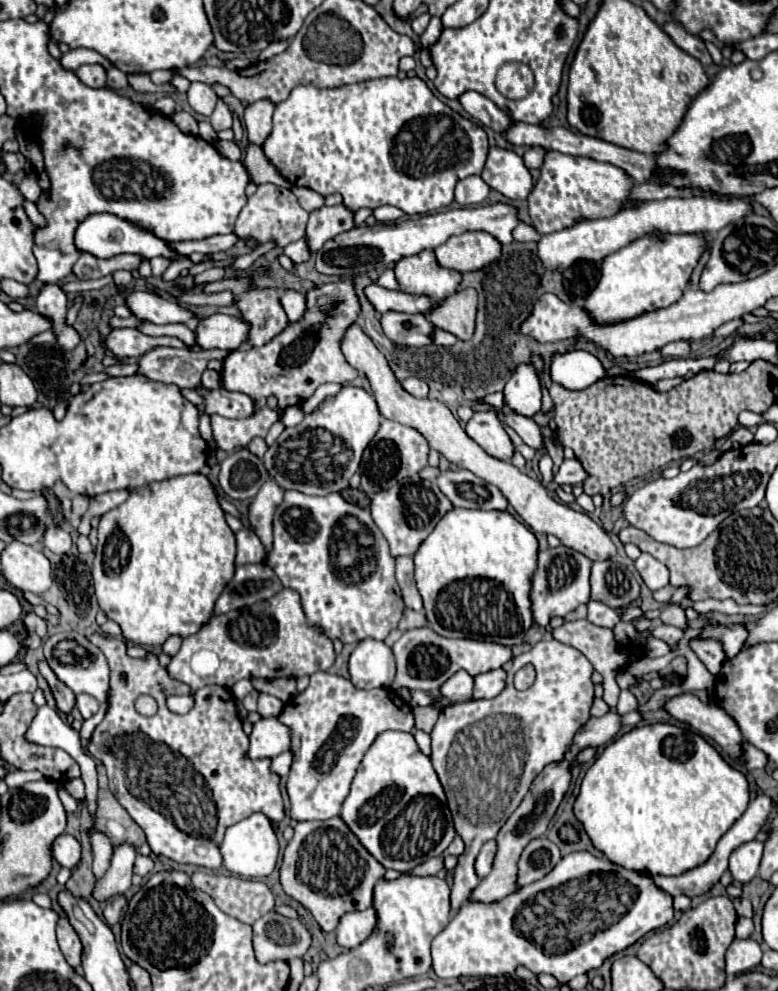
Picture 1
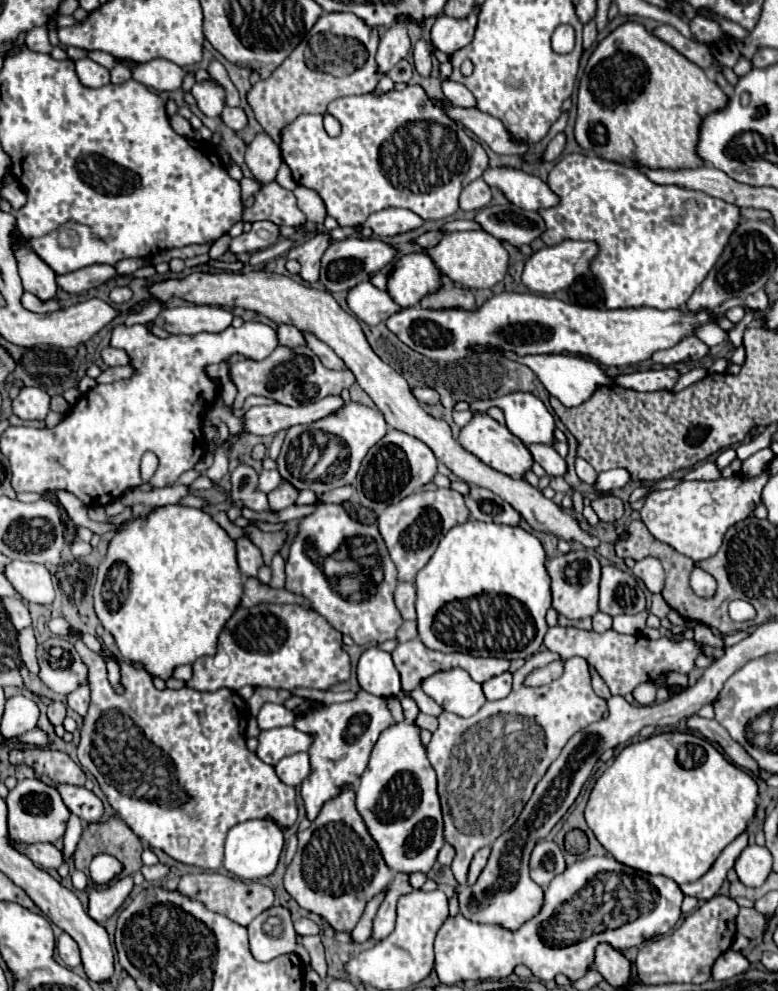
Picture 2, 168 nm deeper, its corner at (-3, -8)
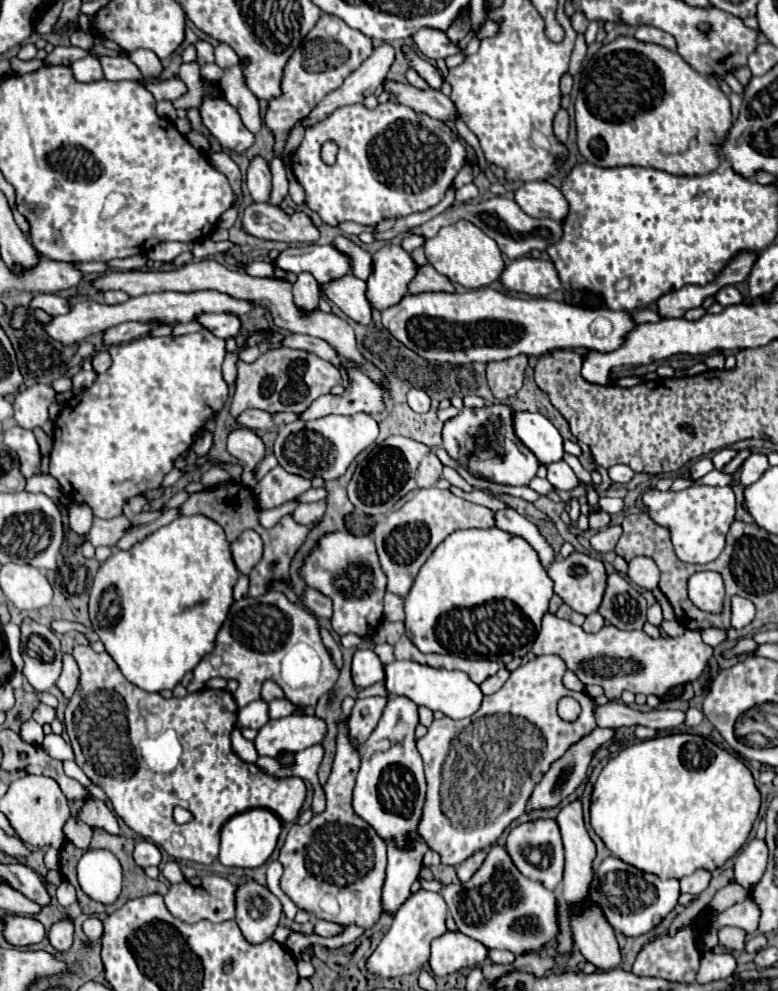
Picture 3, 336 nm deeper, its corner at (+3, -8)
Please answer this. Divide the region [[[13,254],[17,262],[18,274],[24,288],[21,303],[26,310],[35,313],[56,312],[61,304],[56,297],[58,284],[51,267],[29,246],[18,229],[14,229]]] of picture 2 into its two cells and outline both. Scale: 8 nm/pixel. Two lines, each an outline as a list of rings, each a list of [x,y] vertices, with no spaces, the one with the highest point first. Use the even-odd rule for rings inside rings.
[[[14,229],[12,234],[16,239],[12,247],[13,254],[24,292],[35,294],[44,301],[56,298],[58,284],[55,272],[33,251],[33,247],[29,246],[18,229]]]
[[[24,292],[23,297],[21,297],[21,303],[26,310],[33,313],[56,312],[61,309],[61,304],[59,304],[57,297],[44,301],[29,292]]]

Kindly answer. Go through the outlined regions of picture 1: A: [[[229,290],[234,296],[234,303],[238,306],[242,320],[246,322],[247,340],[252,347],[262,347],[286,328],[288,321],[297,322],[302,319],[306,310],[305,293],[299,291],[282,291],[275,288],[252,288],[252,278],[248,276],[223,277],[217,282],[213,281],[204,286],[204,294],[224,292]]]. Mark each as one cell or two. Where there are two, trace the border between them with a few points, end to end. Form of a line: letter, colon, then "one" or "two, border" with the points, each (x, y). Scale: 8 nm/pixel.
A: two, border (280, 292), (278, 295), (279, 303), (288, 320)

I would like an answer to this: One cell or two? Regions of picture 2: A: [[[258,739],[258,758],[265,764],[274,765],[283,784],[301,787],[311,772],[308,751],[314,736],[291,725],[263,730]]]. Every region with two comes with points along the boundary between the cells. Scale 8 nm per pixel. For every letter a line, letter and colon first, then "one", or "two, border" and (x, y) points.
A: two, border (307, 751), (285, 755), (274, 765)

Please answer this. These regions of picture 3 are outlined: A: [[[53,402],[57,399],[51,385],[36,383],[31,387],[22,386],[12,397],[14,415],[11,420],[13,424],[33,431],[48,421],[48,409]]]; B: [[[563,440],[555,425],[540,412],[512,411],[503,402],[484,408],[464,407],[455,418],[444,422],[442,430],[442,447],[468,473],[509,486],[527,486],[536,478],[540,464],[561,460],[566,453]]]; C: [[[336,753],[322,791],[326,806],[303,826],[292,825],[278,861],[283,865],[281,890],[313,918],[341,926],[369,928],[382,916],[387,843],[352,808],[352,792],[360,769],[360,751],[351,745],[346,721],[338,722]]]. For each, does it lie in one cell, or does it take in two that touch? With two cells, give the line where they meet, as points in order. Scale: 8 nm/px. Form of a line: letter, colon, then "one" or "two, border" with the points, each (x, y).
A: one
B: two, border (512, 411), (511, 425), (514, 435), (540, 463)
C: one

